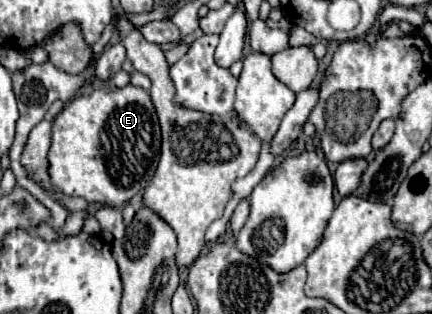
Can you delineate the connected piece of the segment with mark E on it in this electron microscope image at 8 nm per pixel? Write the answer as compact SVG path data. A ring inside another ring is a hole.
M127 85L123 89L113 87L113 91L97 89L91 95L81 95L67 103L53 121L51 147L47 153L51 185L67 197L83 197L89 205L121 207L149 185L159 163L159 153L161 129L149 93L135 85Z

